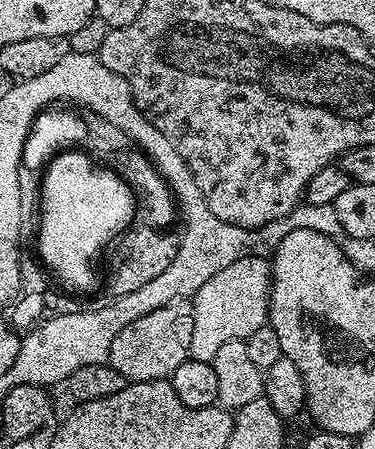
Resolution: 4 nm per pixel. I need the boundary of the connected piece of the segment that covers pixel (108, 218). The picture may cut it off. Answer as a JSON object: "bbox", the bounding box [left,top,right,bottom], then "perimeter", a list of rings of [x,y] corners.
{"bbox":[38,151,136,293],"perimeter":[[[61,151],[47,163],[42,176],[42,216],[38,232],[41,263],[77,293],[89,293],[96,282],[96,260],[102,250],[136,218],[136,194],[120,175],[96,168],[91,160],[78,152]]]}

